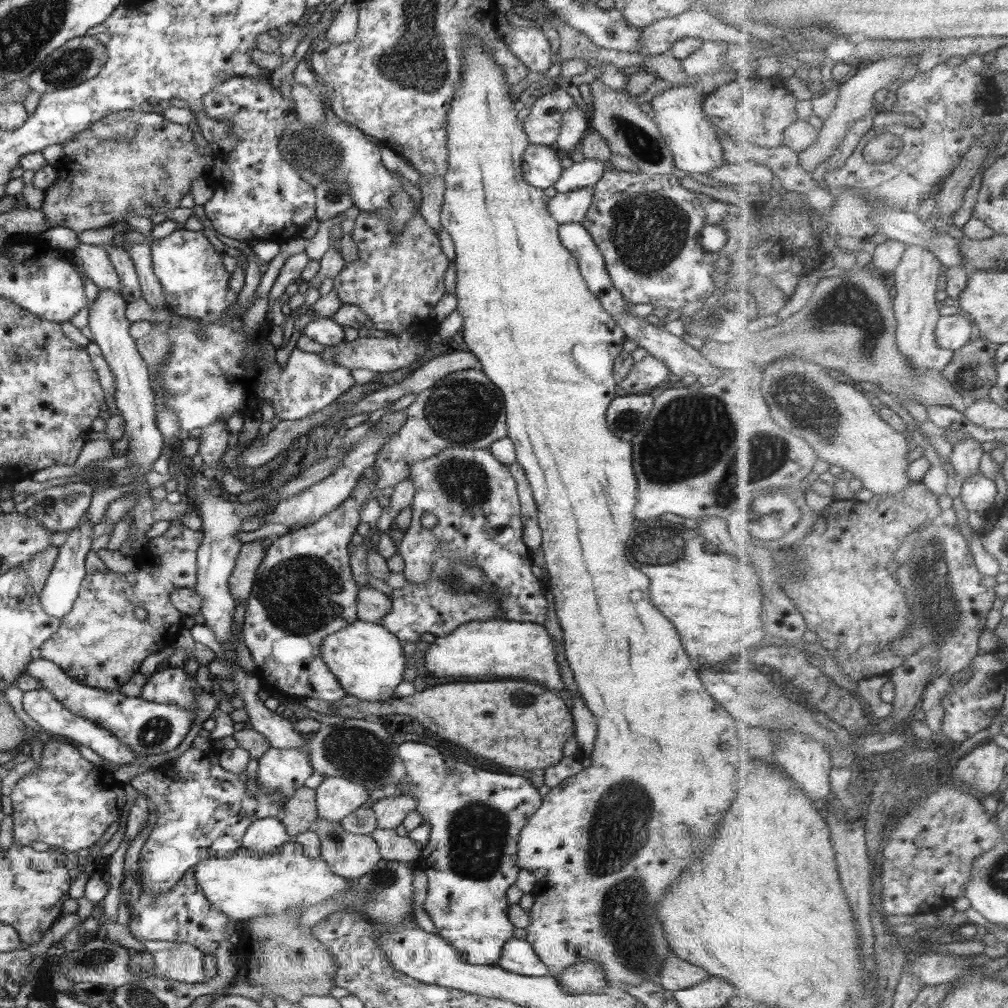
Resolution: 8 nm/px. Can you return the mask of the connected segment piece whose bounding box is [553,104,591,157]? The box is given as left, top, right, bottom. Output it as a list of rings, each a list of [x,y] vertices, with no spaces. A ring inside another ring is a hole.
[[[577,107],[568,110],[563,116],[559,136],[553,148],[562,156],[569,157],[578,144],[586,137],[586,131],[591,130],[585,114]]]

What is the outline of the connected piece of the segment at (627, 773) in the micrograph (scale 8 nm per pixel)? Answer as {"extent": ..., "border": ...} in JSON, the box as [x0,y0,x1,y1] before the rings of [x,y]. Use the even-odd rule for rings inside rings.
{"extent":[440,32,755,990],"border":[[[468,32],[468,34],[466,34],[466,38],[464,38],[464,46],[460,48],[460,51],[462,51],[462,60],[465,64],[463,67],[463,74],[461,76],[462,84],[454,96],[446,118],[448,170],[443,176],[444,183],[446,183],[446,192],[444,193],[444,203],[441,207],[442,213],[440,214],[440,222],[441,226],[444,227],[444,229],[448,231],[448,234],[450,234],[450,237],[452,237],[452,242],[454,242],[455,246],[454,262],[456,263],[456,298],[457,310],[463,316],[463,325],[461,327],[462,336],[466,346],[468,347],[467,351],[474,354],[474,356],[478,358],[478,361],[480,361],[480,364],[483,366],[481,371],[484,372],[484,374],[500,389],[500,392],[502,392],[504,396],[507,437],[511,438],[512,442],[514,443],[516,462],[522,466],[522,469],[524,469],[526,478],[528,479],[530,488],[532,489],[533,498],[536,501],[537,517],[539,520],[539,526],[542,529],[541,550],[544,551],[546,570],[548,571],[548,578],[550,579],[549,589],[552,593],[552,596],[554,596],[554,608],[556,609],[558,624],[560,624],[562,630],[564,631],[563,644],[566,660],[569,662],[570,670],[572,670],[574,680],[578,685],[578,692],[580,692],[582,695],[581,697],[584,699],[584,702],[586,703],[588,709],[590,709],[590,712],[592,712],[594,717],[596,717],[597,730],[594,750],[590,756],[592,760],[590,766],[587,768],[584,767],[584,770],[578,771],[578,773],[576,773],[573,777],[564,779],[564,781],[560,782],[557,787],[552,787],[550,792],[543,797],[541,807],[536,810],[532,817],[528,818],[528,823],[522,828],[522,830],[520,830],[520,835],[518,835],[518,866],[521,869],[530,870],[530,872],[532,872],[532,874],[534,874],[534,876],[537,878],[537,885],[531,890],[532,896],[534,897],[534,904],[529,910],[531,914],[530,923],[524,929],[526,930],[526,940],[532,945],[532,948],[534,951],[536,951],[536,955],[538,955],[540,961],[544,961],[544,964],[548,965],[548,973],[550,973],[550,976],[555,977],[558,975],[558,973],[562,973],[564,969],[568,969],[570,965],[575,965],[578,963],[578,961],[596,959],[596,961],[598,961],[598,963],[604,967],[604,977],[606,977],[607,984],[613,984],[613,986],[622,985],[624,990],[628,990],[628,987],[638,986],[640,983],[642,983],[642,981],[652,981],[656,979],[656,976],[658,976],[658,971],[660,971],[660,967],[662,967],[662,961],[664,961],[666,957],[675,956],[674,952],[670,950],[666,936],[664,936],[662,924],[660,924],[660,922],[658,922],[658,918],[656,918],[656,903],[658,903],[658,899],[662,899],[664,891],[670,888],[670,885],[674,884],[674,879],[678,878],[678,875],[682,873],[682,870],[684,870],[688,864],[692,863],[692,860],[694,860],[694,852],[696,852],[696,850],[704,849],[704,846],[702,846],[702,844],[698,844],[698,842],[702,842],[704,838],[710,838],[710,834],[712,834],[712,830],[714,830],[714,824],[716,824],[716,822],[718,822],[718,820],[724,816],[724,812],[730,808],[730,804],[732,804],[732,800],[734,800],[734,796],[736,796],[736,792],[734,792],[734,790],[736,790],[736,780],[742,780],[742,772],[740,770],[736,770],[736,765],[742,765],[744,761],[748,761],[748,765],[750,765],[752,760],[755,760],[755,758],[752,757],[750,738],[748,738],[748,752],[742,752],[742,738],[738,737],[738,734],[742,734],[742,729],[744,727],[748,729],[748,734],[750,734],[750,729],[752,726],[750,723],[748,723],[746,726],[744,726],[742,723],[737,723],[736,720],[732,718],[731,714],[728,714],[728,711],[724,710],[724,706],[722,706],[708,691],[704,689],[703,683],[698,675],[696,666],[697,663],[686,654],[686,649],[684,649],[682,643],[680,642],[680,635],[678,634],[676,627],[672,624],[672,622],[668,621],[668,618],[665,618],[660,613],[660,610],[656,609],[656,606],[653,606],[652,599],[650,599],[650,591],[648,591],[648,587],[650,587],[650,578],[644,574],[644,572],[637,570],[630,562],[628,562],[626,548],[628,538],[630,538],[630,535],[634,530],[633,524],[636,522],[634,513],[632,512],[634,512],[634,507],[636,506],[637,502],[636,496],[638,492],[638,479],[636,479],[632,466],[631,441],[624,441],[616,437],[610,428],[608,428],[608,425],[606,425],[607,420],[605,417],[606,410],[608,410],[610,402],[612,402],[612,399],[616,397],[616,386],[618,386],[616,379],[613,377],[613,366],[616,358],[623,352],[622,345],[628,338],[626,337],[624,330],[622,330],[620,326],[616,324],[616,321],[614,318],[612,318],[611,314],[604,310],[604,307],[602,307],[600,301],[596,298],[596,295],[588,288],[586,281],[580,272],[576,257],[565,246],[562,246],[558,232],[559,225],[547,210],[547,197],[544,195],[544,190],[538,189],[536,186],[532,186],[532,184],[528,184],[528,182],[524,180],[524,176],[522,174],[522,157],[524,156],[524,152],[528,147],[529,141],[524,133],[522,122],[517,119],[517,112],[520,105],[518,102],[512,102],[512,100],[509,98],[509,90],[513,86],[507,84],[503,71],[493,62],[494,58],[492,58],[492,54],[488,54],[488,50],[484,48],[484,42],[482,42],[480,38],[476,38],[472,32]]]}

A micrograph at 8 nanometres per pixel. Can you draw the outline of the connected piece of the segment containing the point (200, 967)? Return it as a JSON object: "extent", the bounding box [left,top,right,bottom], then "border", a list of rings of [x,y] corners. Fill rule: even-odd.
{"extent":[152,941,208,983],"border":[[[176,941],[176,945],[152,953],[156,964],[155,975],[181,983],[206,982],[208,978],[204,972],[204,955],[192,943]]]}

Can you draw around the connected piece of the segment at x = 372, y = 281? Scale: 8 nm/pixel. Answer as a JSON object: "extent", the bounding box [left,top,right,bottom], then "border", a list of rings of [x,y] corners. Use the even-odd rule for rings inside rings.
{"extent":[318,171,451,373],"border":[[[394,171],[394,174],[400,178],[404,192],[418,210],[404,223],[400,233],[394,233],[394,227],[377,212],[361,212],[355,219],[352,232],[346,237],[349,245],[356,246],[358,258],[346,262],[333,280],[333,289],[343,304],[358,306],[372,320],[376,330],[388,334],[386,338],[360,335],[353,342],[326,347],[318,354],[351,371],[368,368],[388,373],[420,360],[428,352],[430,342],[424,338],[420,340],[418,336],[432,335],[436,331],[439,322],[432,317],[432,309],[446,293],[444,276],[451,260],[444,254],[436,231],[420,215],[421,190],[400,171]]]}

